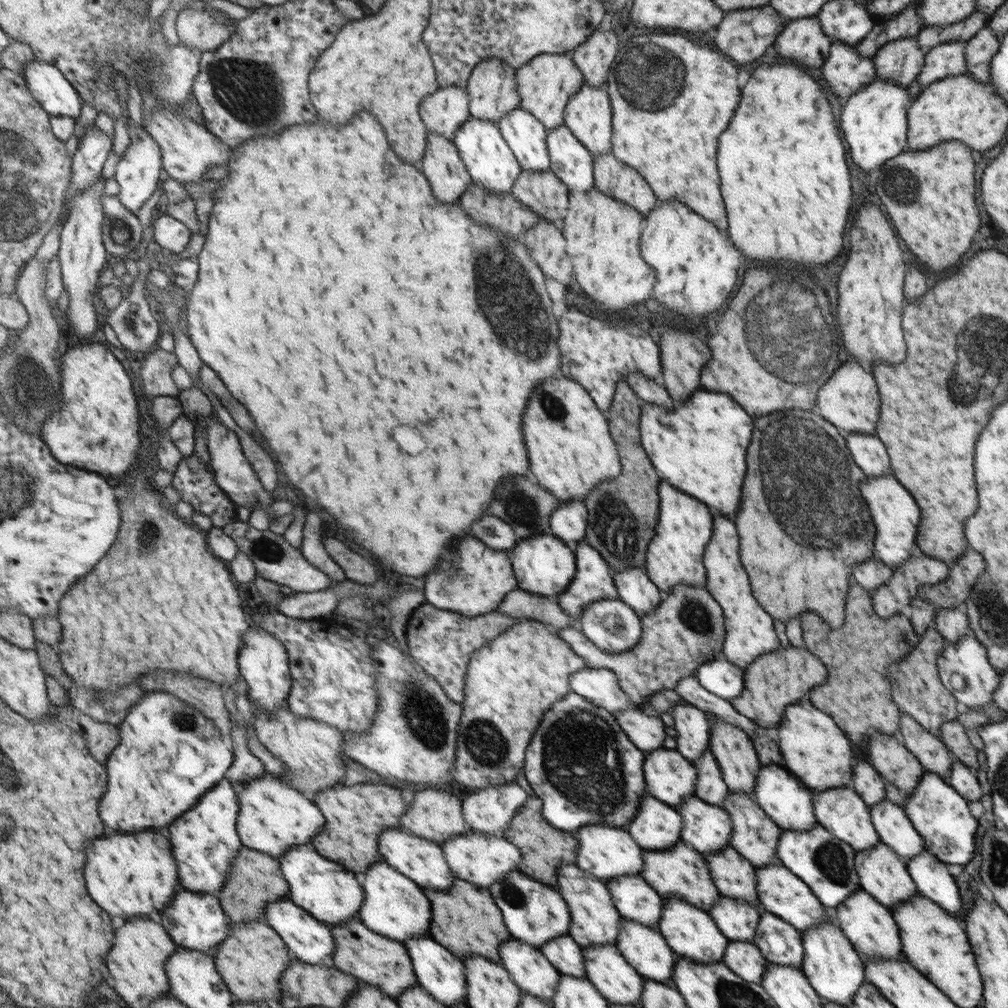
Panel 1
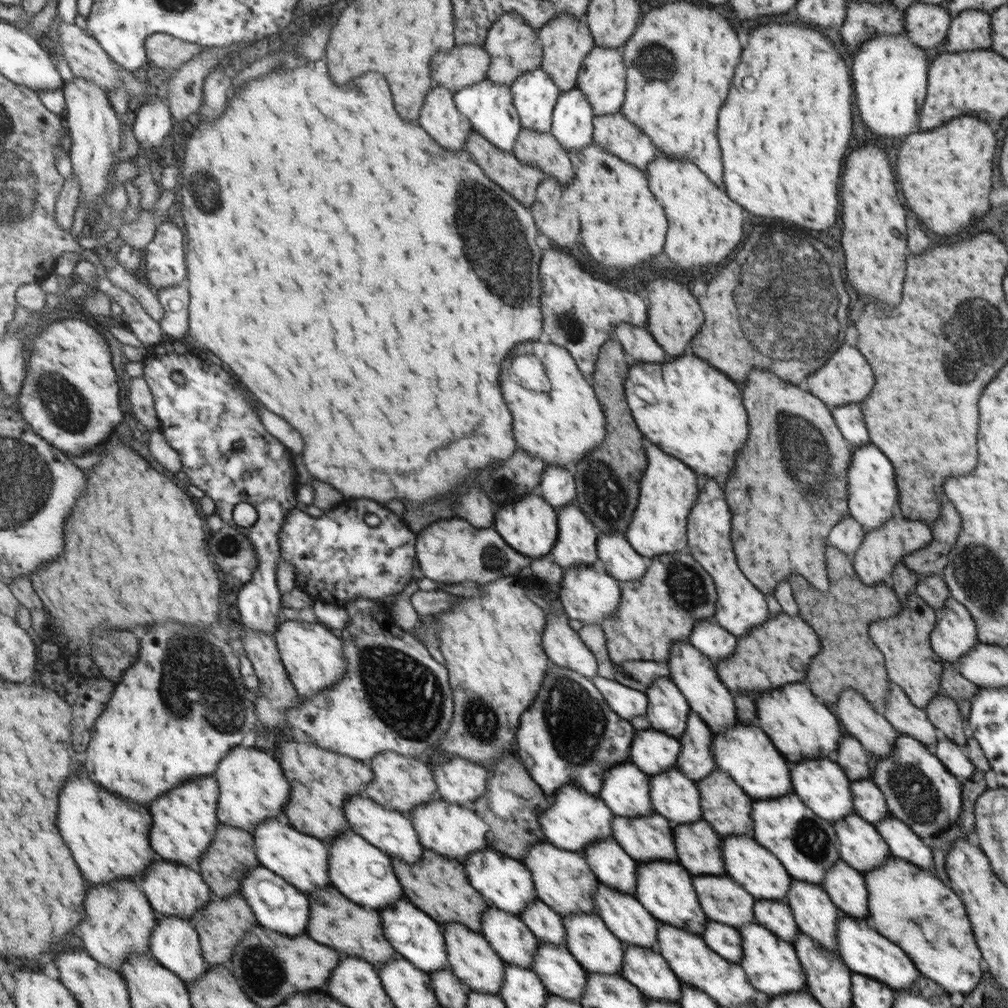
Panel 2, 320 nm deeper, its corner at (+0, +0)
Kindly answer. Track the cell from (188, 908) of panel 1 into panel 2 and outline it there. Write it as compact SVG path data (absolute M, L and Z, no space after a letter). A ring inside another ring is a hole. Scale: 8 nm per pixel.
M157 860L144 872L139 883L159 915L177 916L188 921L191 921L192 916L200 908L205 908L215 898L212 888L205 882L198 869L179 866L179 863L167 862L167 860Z

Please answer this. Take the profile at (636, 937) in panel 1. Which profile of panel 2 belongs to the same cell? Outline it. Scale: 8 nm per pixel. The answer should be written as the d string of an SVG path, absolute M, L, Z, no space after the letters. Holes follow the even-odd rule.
M597 882L595 890L592 892L592 899L594 913L604 921L604 924L623 944L656 949L656 932L659 930L659 926L656 924L657 920L634 895L619 892L617 889Z

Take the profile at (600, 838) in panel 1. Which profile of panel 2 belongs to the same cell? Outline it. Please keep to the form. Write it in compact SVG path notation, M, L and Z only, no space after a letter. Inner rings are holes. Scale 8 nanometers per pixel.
M565 784L559 788L559 791L555 791L552 797L547 797L547 801L548 807L538 812L536 817L548 843L560 849L583 854L584 848L592 842L613 839L611 820L614 813L599 796L575 788L573 784Z

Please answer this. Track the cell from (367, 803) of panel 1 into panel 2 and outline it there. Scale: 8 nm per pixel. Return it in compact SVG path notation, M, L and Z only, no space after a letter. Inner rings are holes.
M289 737L278 741L275 749L284 768L284 775L293 789L284 808L291 824L324 842L332 841L343 831L351 829L345 814L345 803L353 795L367 796L367 788L375 779L374 770L352 756L333 752L317 743L295 742Z

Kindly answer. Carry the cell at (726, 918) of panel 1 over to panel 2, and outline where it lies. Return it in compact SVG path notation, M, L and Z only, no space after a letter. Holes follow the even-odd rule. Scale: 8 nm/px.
M693 876L693 885L697 884L697 897L700 908L704 911L707 920L726 924L738 929L742 924L754 920L752 907L755 906L755 898L747 894L746 890L739 888L733 880L725 876Z

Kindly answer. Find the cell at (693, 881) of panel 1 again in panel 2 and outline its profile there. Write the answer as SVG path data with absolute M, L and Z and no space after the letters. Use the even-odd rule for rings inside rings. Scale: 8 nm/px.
M655 811L634 817L613 814L612 838L634 861L663 859L678 862L671 825L670 821Z

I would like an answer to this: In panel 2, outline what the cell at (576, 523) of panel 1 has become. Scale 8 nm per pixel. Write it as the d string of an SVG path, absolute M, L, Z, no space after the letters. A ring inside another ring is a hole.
M545 465L536 489L557 514L565 505L572 504L576 496L576 486L571 468Z

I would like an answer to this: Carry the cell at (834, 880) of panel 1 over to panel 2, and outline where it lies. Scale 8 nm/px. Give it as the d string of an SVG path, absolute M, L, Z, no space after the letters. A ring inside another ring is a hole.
M795 793L770 799L752 799L750 810L754 840L773 853L795 880L822 887L825 871L840 858L832 823L818 817Z

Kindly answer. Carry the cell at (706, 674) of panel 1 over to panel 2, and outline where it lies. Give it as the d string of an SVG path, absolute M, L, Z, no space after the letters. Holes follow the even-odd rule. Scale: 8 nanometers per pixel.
M699 620L697 628L693 628L693 636L688 639L689 645L693 645L701 653L705 652L709 660L718 663L735 648L735 638L727 630L717 626L717 622L713 624L713 620Z

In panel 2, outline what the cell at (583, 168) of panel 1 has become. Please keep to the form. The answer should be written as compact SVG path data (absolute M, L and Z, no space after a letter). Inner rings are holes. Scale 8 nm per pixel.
M575 86L559 95L549 133L571 154L592 142L594 119L589 101Z

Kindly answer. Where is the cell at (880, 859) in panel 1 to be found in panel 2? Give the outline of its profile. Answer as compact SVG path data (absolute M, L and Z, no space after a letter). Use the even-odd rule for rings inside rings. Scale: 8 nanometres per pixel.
M849 813L832 822L832 827L840 859L861 874L880 867L888 858L890 850L880 837L879 830L857 813Z

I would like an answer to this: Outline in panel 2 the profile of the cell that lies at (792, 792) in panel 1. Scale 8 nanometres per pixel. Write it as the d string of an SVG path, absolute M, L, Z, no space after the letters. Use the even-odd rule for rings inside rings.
M735 723L732 727L712 735L712 742L708 747L714 765L725 770L741 791L752 799L777 798L793 792L791 774L785 760L758 725Z

